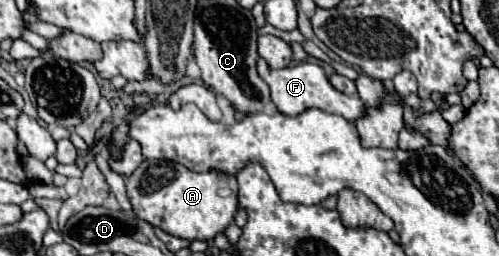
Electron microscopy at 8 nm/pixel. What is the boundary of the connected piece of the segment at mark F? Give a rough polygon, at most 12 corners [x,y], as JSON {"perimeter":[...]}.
{"perimeter":[[316,63],[258,73],[284,115],[310,107],[356,121],[358,95],[336,91]]}

